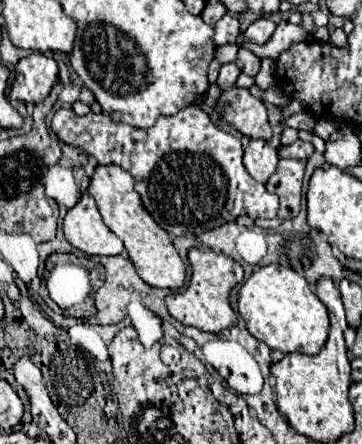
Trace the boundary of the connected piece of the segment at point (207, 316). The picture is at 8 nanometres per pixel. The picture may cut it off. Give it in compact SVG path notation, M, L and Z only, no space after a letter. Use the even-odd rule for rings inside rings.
M190 249L188 259L192 263L192 281L186 291L170 293L166 299L170 315L180 321L182 325L192 325L206 333L222 333L224 329L230 329L238 323L238 315L232 309L232 289L242 283L244 271L242 267L228 259L224 253L212 251L212 249Z

